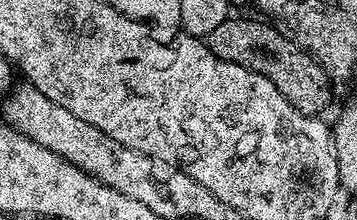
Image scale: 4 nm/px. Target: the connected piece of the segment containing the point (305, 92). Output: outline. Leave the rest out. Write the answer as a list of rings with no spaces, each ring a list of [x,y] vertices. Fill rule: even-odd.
[[[230,18],[224,20],[216,30],[211,30],[207,43],[211,54],[263,74],[275,82],[275,90],[279,90],[279,94],[283,94],[283,98],[287,98],[295,110],[305,116],[317,116],[329,104],[329,76],[311,53],[303,51],[282,29],[281,32],[261,20]]]

